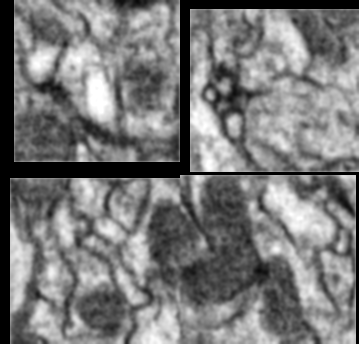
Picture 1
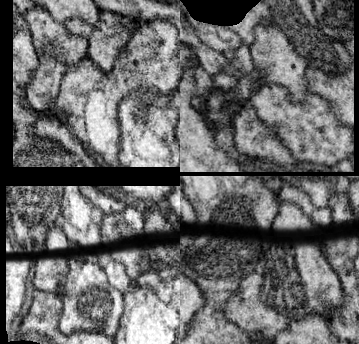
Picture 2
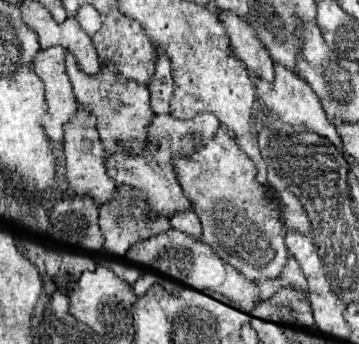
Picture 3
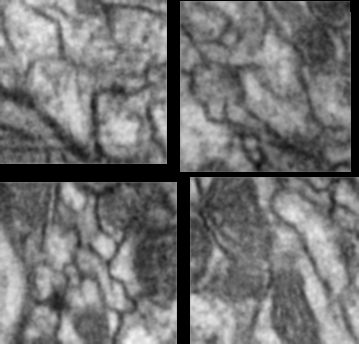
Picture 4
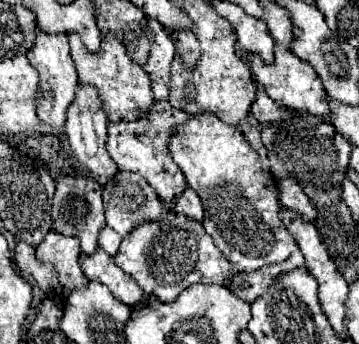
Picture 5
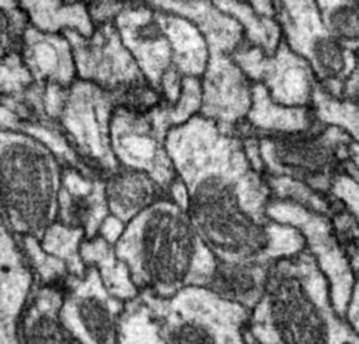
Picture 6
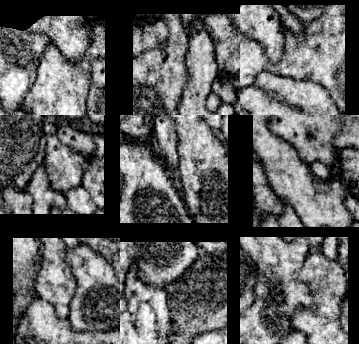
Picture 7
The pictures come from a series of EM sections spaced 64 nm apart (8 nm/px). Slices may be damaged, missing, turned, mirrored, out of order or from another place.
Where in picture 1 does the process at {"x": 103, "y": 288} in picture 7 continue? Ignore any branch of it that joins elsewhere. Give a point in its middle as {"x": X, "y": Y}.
{"x": 96, "y": 308}

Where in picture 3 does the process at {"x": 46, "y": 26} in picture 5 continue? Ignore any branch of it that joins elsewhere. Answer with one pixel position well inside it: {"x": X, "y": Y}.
{"x": 76, "y": 42}

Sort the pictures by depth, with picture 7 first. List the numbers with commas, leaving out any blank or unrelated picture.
7, 1, 2, 4, 6, 5, 3

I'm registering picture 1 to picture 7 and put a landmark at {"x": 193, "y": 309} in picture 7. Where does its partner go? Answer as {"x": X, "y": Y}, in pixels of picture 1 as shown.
{"x": 203, "y": 299}

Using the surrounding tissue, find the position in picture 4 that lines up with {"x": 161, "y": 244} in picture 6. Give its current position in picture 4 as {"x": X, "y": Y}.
{"x": 159, "y": 261}

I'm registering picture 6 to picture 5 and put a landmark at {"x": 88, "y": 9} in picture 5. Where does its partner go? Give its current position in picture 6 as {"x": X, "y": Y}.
{"x": 85, "y": 10}

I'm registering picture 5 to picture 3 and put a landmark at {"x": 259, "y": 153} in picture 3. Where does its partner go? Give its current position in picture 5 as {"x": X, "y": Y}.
{"x": 262, "y": 144}

